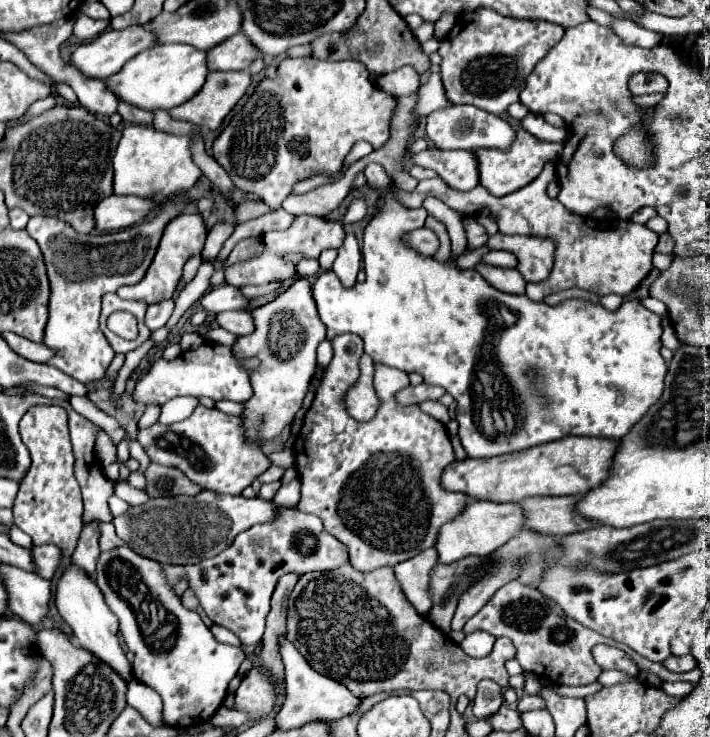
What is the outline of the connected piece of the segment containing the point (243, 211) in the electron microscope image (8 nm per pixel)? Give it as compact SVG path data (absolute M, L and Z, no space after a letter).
M240 202L234 206L234 216L236 216L236 224L244 224L252 218L258 218L260 214L270 212L268 206L264 202Z

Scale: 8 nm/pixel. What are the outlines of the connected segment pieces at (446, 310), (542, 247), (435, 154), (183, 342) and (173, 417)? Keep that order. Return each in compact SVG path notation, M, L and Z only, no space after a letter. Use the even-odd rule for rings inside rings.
M426 196L422 206L424 208L408 210L394 200L388 200L380 214L368 222L362 248L366 268L364 284L346 290L340 286L340 280L332 270L316 278L312 284L312 296L320 320L328 328L328 340L354 332L364 340L364 350L374 362L404 372L418 372L424 376L426 384L446 388L446 392L458 402L458 436L470 458L510 454L566 436L620 440L660 398L664 388L666 362L660 356L660 316L644 308L638 300L626 300L616 312L608 312L600 304L594 306L584 300L566 300L558 306L548 306L546 302L532 302L528 296L498 292L476 270L457 268L456 260L466 244L463 216L434 196ZM426 212L446 224L452 250L452 260L448 264L420 256L400 242L402 234L424 226ZM514 316L516 322L506 326L506 320L512 320ZM482 404L502 404L502 410L506 406L516 420L514 432L498 432L498 428L492 432L486 430L482 424Z
M492 236L486 246L490 250L506 250L518 258L516 270L526 282L544 282L554 266L554 242L534 236Z
M426 148L418 154L412 154L412 162L416 166L434 170L454 190L468 192L478 186L476 158L472 152L444 152L438 148Z
M185 333L180 340L181 350L182 352L186 352L190 348L198 348L204 342L204 339L196 333Z
M188 396L188 398L176 398L168 404L162 406L162 414L160 414L160 420L162 424L170 425L172 422L178 422L178 420L184 420L188 418L188 414L192 414L192 410L198 406L198 400Z

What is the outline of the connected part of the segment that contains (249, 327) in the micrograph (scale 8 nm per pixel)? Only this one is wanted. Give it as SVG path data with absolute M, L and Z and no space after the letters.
M246 310L222 312L222 314L216 318L216 322L218 322L222 328L226 328L226 330L238 334L238 336L244 336L244 334L252 334L252 332L254 332L252 314L246 312Z

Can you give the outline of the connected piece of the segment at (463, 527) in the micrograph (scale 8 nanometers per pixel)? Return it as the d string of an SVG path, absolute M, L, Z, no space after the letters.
M468 500L464 512L454 516L452 522L444 524L436 538L436 552L440 564L450 564L464 556L488 556L488 552L496 552L496 548L504 546L512 536L516 536L522 528L524 516L516 504L496 504L496 502L482 502L482 500Z

